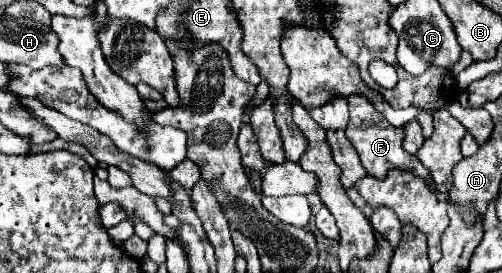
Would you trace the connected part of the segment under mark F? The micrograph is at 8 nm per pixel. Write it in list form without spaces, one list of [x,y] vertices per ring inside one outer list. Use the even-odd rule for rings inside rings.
[[[351,94],[349,98],[349,126],[347,126],[347,138],[353,144],[353,148],[359,154],[359,160],[363,164],[363,168],[367,170],[367,174],[375,176],[375,178],[385,178],[387,172],[391,168],[401,168],[401,170],[415,170],[417,166],[421,166],[421,162],[403,150],[403,138],[405,138],[405,130],[403,128],[395,128],[391,126],[381,112],[377,112],[373,108],[373,104],[359,94]]]

